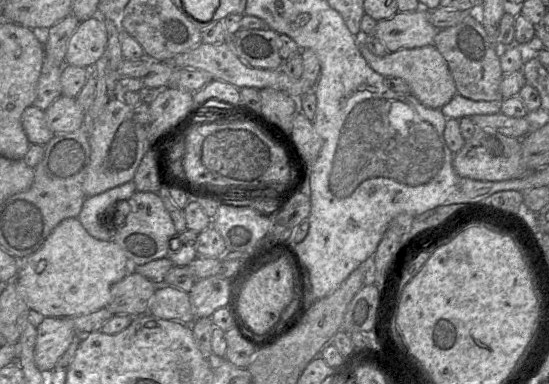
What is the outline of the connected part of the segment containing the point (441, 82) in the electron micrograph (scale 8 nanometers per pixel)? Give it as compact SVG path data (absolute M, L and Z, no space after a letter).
M363 36L356 37L357 47L367 64L383 77L397 77L404 80L420 103L432 109L441 109L457 94L455 82L448 65L434 45L413 49L401 49L389 52L385 56L377 56L363 43Z

